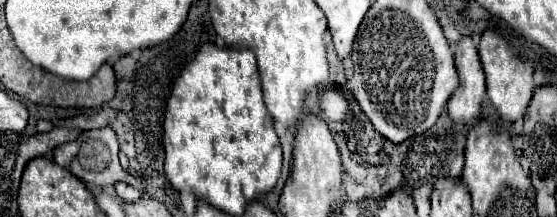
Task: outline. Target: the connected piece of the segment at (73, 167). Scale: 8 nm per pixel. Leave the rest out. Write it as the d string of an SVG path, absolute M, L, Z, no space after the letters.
M107 126L107 128L101 128L101 130L87 130L87 132L83 132L83 138L59 146L57 150L53 150L53 158L55 158L55 162L57 162L61 168L67 168L73 176L81 178L81 180L87 182L87 184L107 186L107 184L115 184L115 182L126 182L143 193L143 179L125 172L125 170L119 166L117 152L119 152L117 136L115 136L115 132Z

